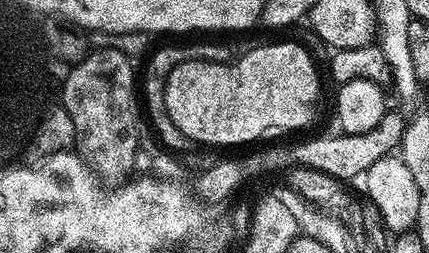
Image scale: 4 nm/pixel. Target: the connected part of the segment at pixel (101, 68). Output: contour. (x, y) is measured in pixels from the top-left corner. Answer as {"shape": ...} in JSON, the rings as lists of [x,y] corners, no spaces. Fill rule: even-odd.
{"shape":[[[115,48],[88,50],[81,62],[74,64],[63,83],[61,104],[69,117],[73,117],[75,147],[84,163],[104,184],[122,185],[132,178],[135,171],[135,155],[141,148],[139,142],[139,111],[141,115],[141,95],[137,90],[137,75],[131,68],[132,61],[125,52]]]}

